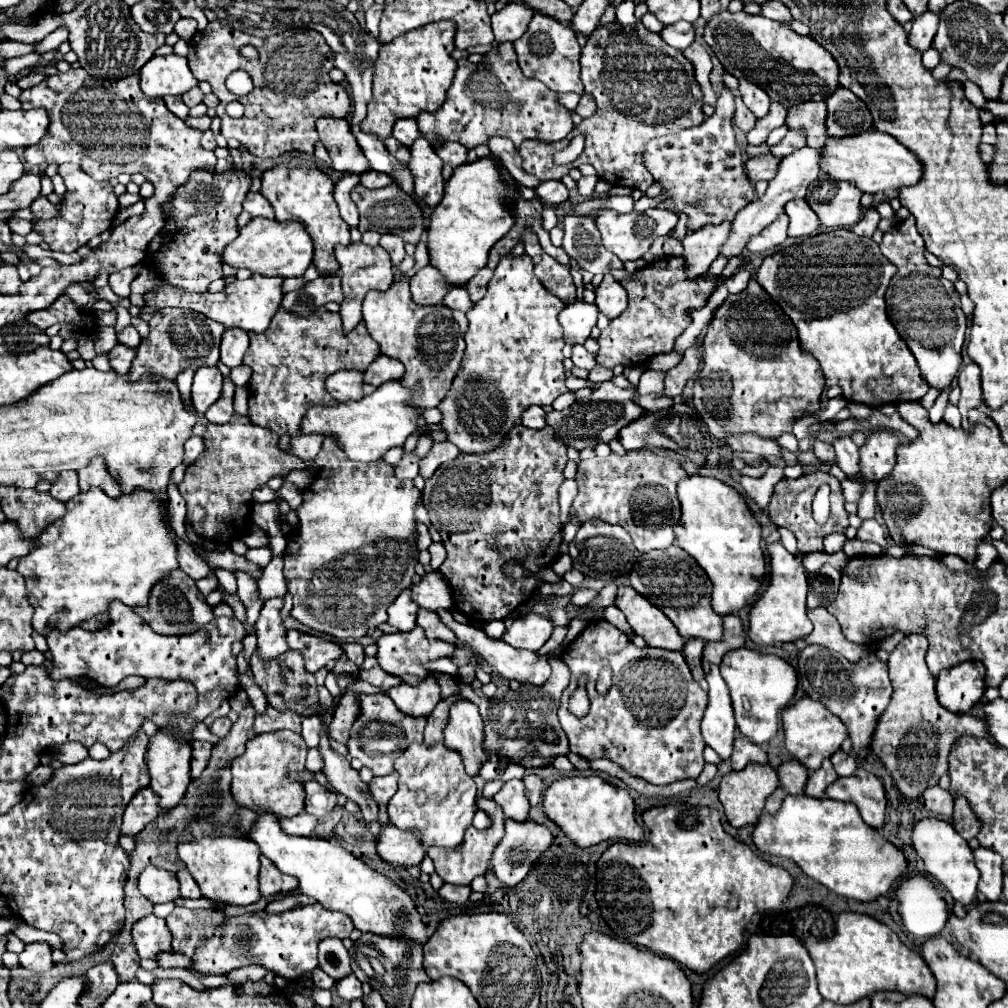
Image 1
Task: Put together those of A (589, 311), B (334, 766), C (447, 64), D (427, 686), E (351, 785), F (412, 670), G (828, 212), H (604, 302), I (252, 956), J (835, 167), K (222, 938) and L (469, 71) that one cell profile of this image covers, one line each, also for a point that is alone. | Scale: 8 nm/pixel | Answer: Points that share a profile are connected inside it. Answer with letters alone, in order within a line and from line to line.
A
B E
C
D
F
G
H
I K
J
L

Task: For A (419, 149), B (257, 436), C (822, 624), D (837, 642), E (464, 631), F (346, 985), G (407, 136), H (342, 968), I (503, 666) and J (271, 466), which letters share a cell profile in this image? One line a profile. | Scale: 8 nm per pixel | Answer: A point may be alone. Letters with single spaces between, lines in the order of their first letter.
A
B J
C D
E I
F
G
H

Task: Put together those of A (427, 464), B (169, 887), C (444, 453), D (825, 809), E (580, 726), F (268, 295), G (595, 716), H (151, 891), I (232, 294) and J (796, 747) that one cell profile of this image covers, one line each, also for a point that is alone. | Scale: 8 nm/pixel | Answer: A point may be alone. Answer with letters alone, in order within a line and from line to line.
A C
B H
D
E G
F I
J

